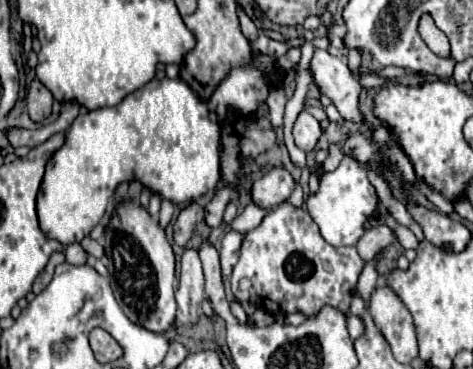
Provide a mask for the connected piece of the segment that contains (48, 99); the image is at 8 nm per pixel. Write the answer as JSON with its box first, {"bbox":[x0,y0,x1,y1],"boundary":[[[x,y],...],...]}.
{"bbox":[26,79,52,123],"boundary":[[[38,79],[30,83],[28,95],[26,95],[26,107],[34,123],[42,123],[52,113],[52,93]]]}

